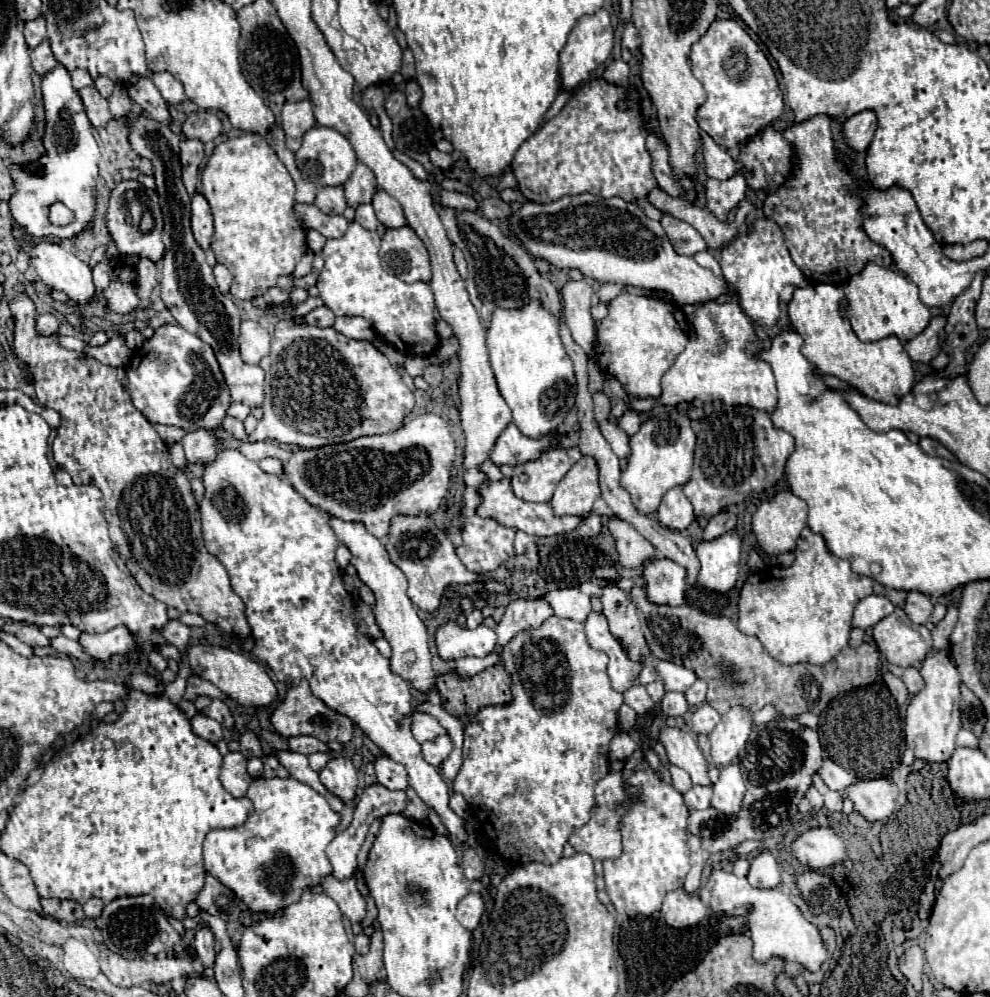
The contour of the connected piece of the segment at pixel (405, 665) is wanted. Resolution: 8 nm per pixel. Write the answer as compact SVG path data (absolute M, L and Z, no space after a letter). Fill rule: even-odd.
M325 514L325 516L329 518L329 526L331 526L331 530L335 532L337 540L343 542L343 544L349 548L349 552L351 552L351 564L357 568L357 574L359 574L361 582L367 584L367 586L373 590L373 594L375 594L375 600L377 600L377 604L375 604L375 618L377 618L379 628L383 630L383 636L389 640L389 644L391 644L391 648L393 648L393 656L391 656L391 668L393 668L393 672L397 672L397 674L401 674L401 678L409 680L413 688L423 690L423 692L429 692L431 688L435 688L435 672L433 672L433 668L431 668L429 638L427 638L425 624L421 622L421 618L417 616L417 612L415 612L409 596L405 594L405 592L407 592L407 578L405 578L405 574L401 572L399 566L395 566L395 564L391 562L385 546L379 542L379 538L375 538L373 534L367 532L367 528L365 528L363 522L347 522L347 520L329 516L329 514Z

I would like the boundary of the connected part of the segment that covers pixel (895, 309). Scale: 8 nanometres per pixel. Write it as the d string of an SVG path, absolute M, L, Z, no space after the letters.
M867 262L859 274L849 276L843 290L845 302L839 306L841 316L849 320L853 332L863 342L875 342L891 334L907 342L915 338L919 332L923 332L923 328L931 320L929 308L919 300L917 286L903 274L877 266L875 262Z

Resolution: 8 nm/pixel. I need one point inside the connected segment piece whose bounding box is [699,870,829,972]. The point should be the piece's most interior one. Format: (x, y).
(778, 928)

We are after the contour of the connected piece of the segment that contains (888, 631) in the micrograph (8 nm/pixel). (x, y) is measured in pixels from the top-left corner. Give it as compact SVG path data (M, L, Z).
M895 608L893 614L873 626L873 638L881 656L889 664L903 668L919 668L931 652L931 632L925 626L913 624L901 608Z

